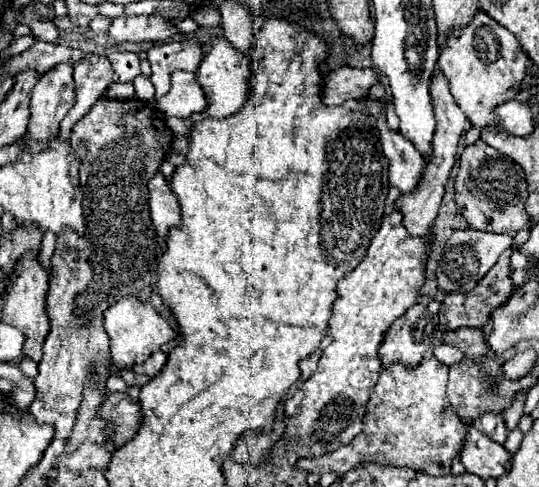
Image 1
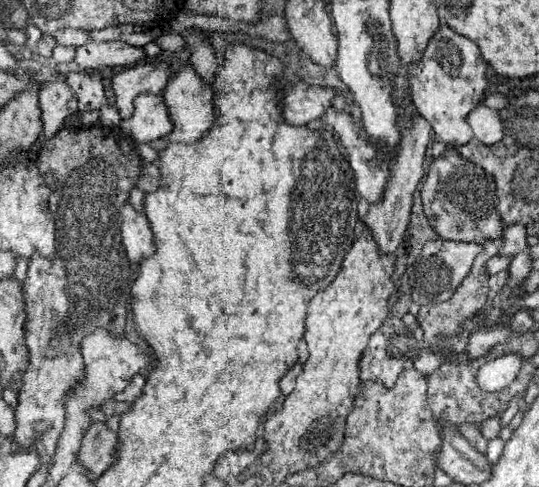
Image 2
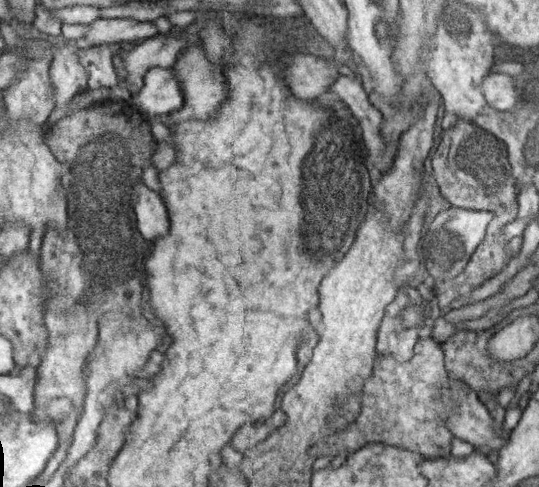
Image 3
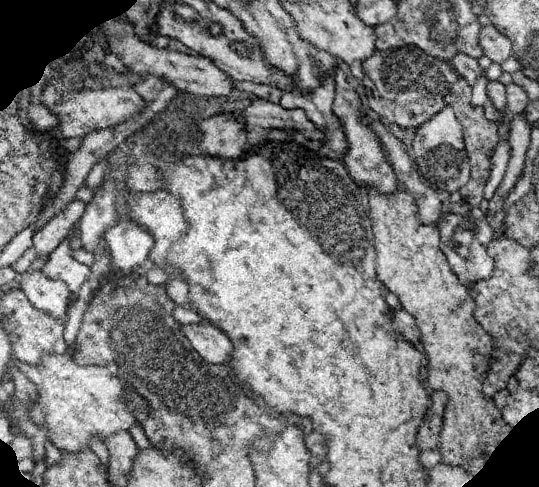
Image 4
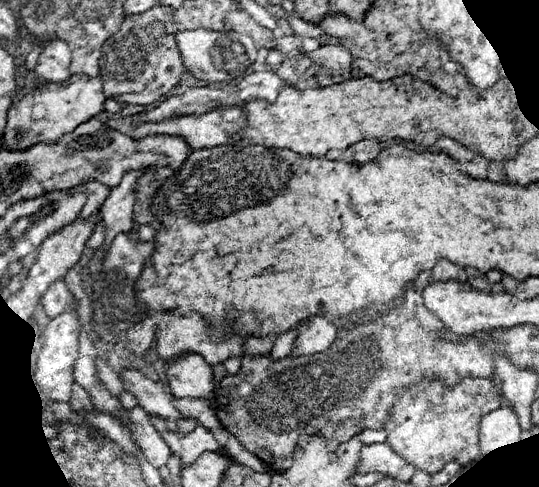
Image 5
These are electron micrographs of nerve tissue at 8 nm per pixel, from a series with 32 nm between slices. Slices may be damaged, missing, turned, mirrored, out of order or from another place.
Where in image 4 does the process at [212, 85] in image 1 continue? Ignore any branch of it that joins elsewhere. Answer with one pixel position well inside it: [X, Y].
[162, 213]

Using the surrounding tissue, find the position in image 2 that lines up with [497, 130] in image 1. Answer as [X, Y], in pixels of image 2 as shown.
[463, 138]

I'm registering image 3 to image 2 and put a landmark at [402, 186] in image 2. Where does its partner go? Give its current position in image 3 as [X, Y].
[413, 155]

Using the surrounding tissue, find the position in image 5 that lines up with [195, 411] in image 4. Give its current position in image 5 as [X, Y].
[372, 375]

